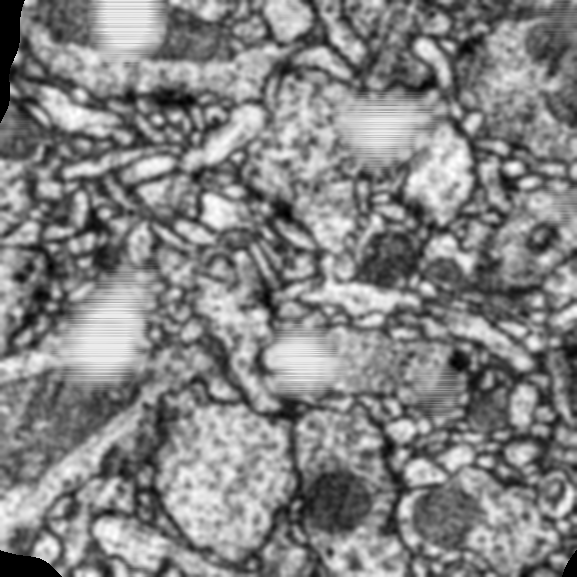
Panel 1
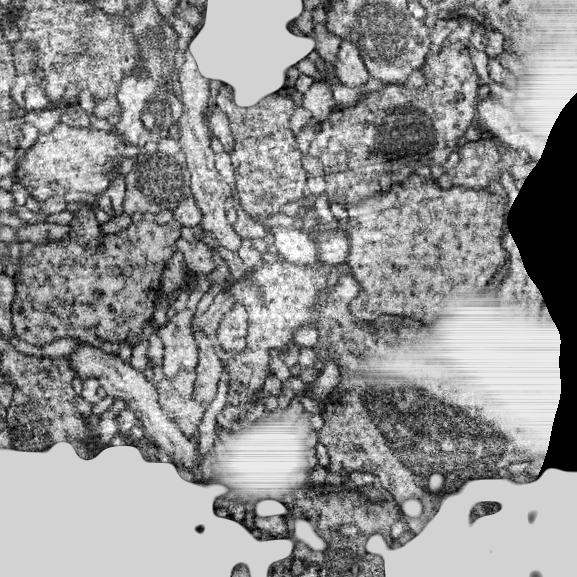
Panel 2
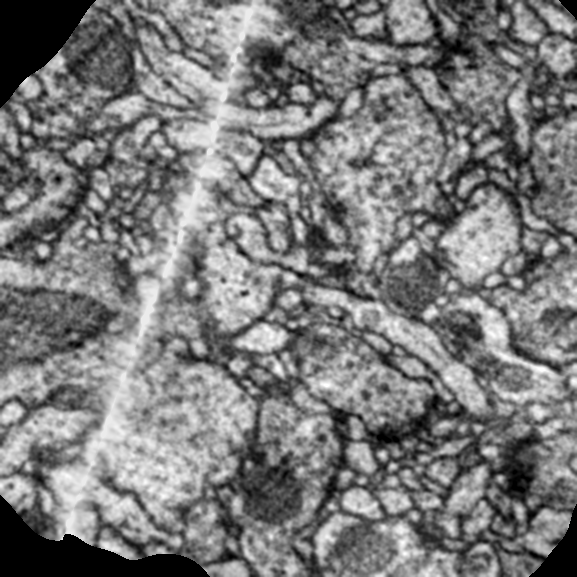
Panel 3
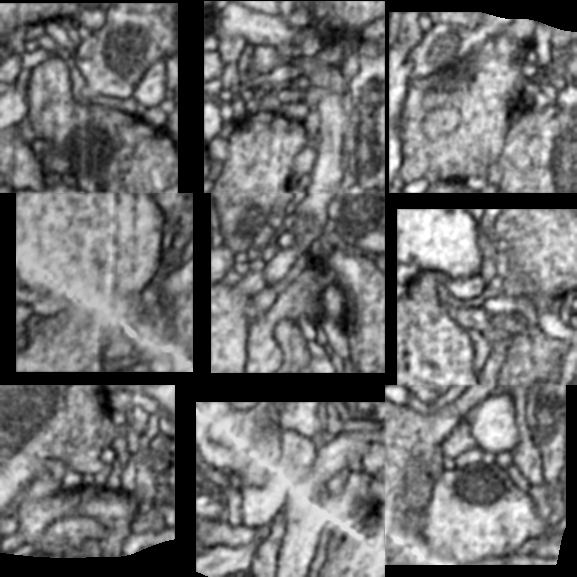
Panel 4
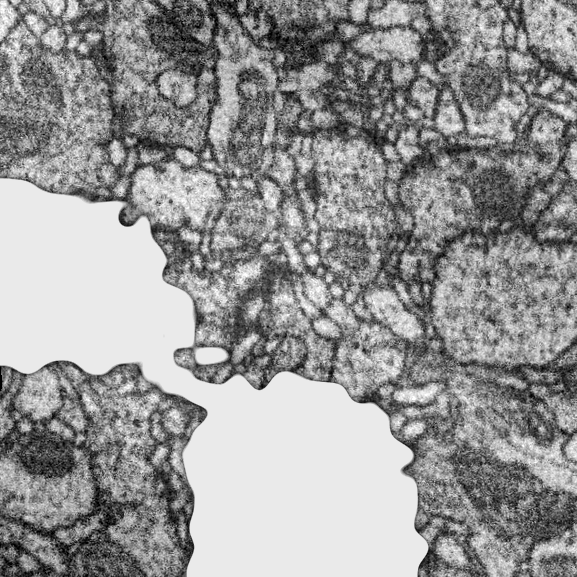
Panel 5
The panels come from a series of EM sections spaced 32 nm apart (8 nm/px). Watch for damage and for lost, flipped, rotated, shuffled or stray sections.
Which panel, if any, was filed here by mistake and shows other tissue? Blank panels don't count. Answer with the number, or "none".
none

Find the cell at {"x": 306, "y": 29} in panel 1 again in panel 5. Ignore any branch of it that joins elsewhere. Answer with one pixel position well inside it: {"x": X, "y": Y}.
{"x": 41, "y": 396}

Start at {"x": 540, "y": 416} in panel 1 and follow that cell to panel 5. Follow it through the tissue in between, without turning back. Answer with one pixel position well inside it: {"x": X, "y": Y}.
{"x": 361, "y": 4}

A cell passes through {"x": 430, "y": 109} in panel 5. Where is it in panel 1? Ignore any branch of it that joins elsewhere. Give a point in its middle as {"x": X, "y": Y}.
{"x": 455, "y": 457}

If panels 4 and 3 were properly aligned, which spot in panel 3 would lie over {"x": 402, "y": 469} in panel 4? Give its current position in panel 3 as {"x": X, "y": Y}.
{"x": 310, "y": 39}

